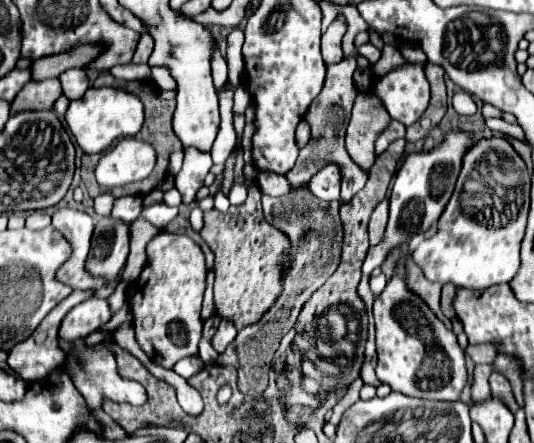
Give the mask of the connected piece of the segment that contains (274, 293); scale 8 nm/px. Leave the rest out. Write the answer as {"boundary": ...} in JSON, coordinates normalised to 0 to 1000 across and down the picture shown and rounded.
{"boundary":[[[481,415],[466,420],[466,447],[455,465],[433,465],[425,479],[384,479],[384,510],[376,519],[376,537],[403,573],[403,709],[414,722],[436,727],[444,745],[485,727],[515,691],[530,655],[534,600],[545,591],[545,546],[493,492],[489,442]]]}

